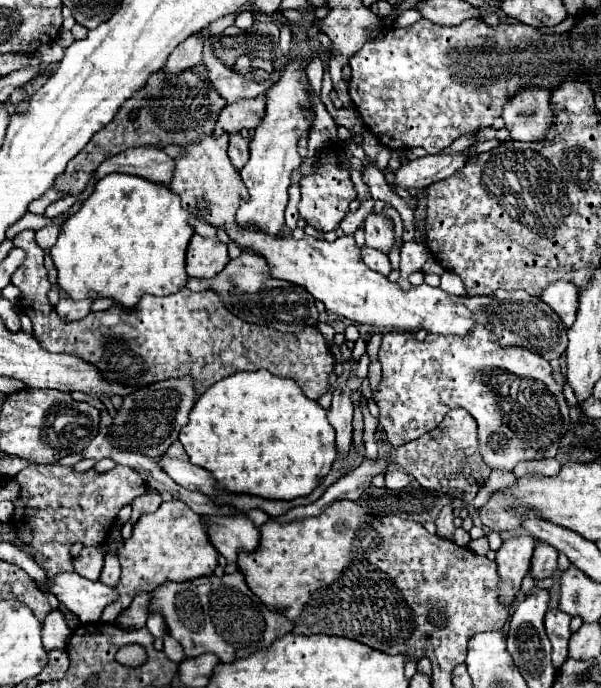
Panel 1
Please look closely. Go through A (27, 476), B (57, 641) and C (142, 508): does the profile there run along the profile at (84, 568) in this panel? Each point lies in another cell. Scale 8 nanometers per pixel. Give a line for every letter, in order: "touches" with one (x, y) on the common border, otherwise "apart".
A: touches (92, 545)
B: apart
C: apart

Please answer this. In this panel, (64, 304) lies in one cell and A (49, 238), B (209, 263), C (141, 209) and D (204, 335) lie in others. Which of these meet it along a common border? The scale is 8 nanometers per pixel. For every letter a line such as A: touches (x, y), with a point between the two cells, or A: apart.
A: apart
B: apart
C: touches (81, 298)
D: touches (67, 319)

